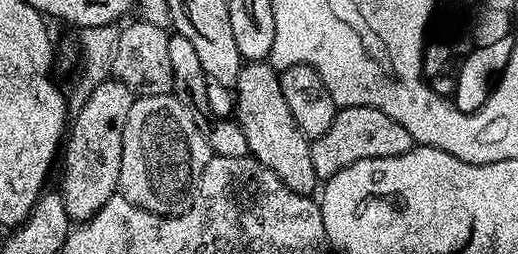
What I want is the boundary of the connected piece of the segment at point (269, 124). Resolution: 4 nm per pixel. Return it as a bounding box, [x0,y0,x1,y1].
[236,61,320,196]

